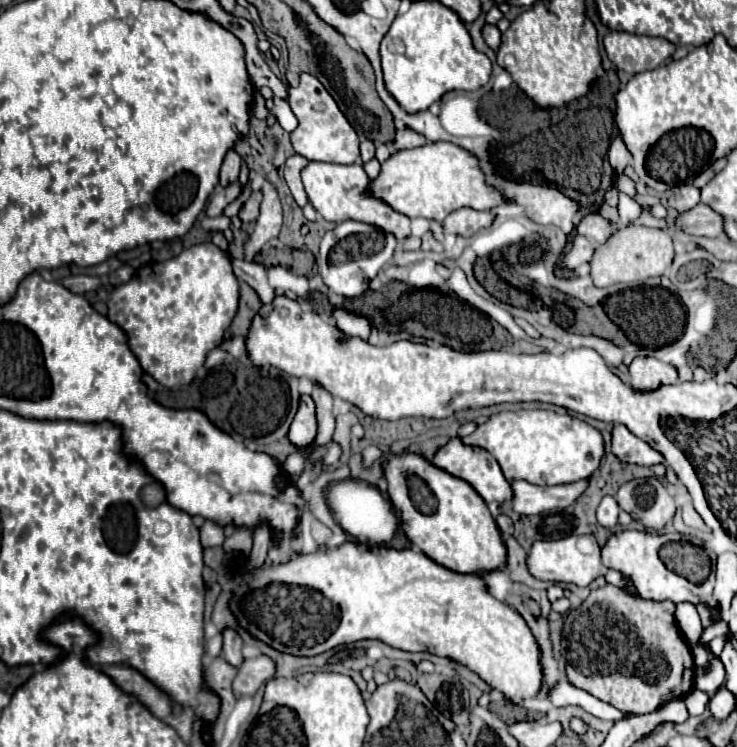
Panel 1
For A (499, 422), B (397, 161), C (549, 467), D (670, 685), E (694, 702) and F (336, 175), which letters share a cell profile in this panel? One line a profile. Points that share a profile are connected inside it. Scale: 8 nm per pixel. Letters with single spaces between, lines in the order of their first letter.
A C
B
D
E
F

